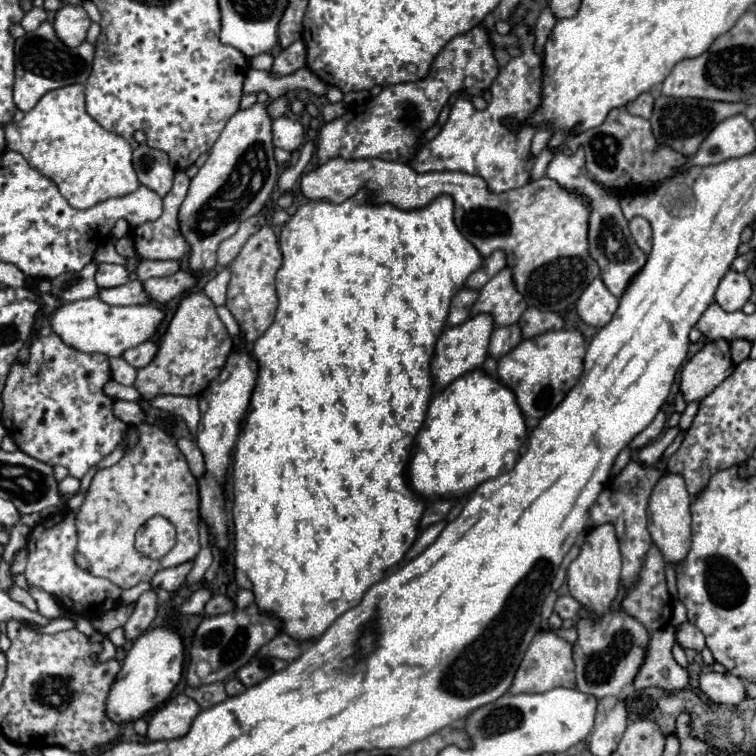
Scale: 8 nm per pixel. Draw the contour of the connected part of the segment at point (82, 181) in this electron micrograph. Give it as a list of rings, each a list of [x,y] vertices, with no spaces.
[[[68,85],[48,91],[22,121],[4,127],[10,151],[20,153],[34,169],[50,177],[74,209],[88,209],[112,197],[124,197],[138,189],[132,167],[132,147],[120,135],[102,129],[84,107],[84,85]]]

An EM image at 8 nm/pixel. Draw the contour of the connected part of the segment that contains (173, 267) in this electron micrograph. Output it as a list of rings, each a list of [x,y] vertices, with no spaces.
[[[138,261],[136,275],[140,281],[146,281],[150,277],[166,277],[180,269],[178,261]]]

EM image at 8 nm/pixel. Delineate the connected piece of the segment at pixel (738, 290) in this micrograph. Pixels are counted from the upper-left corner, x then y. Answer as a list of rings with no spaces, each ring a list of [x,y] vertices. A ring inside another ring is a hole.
[[[730,269],[718,285],[716,303],[724,311],[738,311],[750,299],[750,293],[752,293],[752,289],[750,289],[748,277],[744,273]]]

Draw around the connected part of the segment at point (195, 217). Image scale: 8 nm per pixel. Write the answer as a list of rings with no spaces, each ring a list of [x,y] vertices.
[[[256,103],[250,109],[238,111],[224,127],[224,131],[220,133],[218,141],[212,145],[210,149],[210,157],[208,161],[200,167],[200,171],[192,177],[190,181],[190,189],[186,199],[180,205],[180,213],[178,213],[178,223],[180,223],[180,235],[184,237],[184,241],[190,247],[190,257],[188,257],[188,265],[192,273],[208,273],[216,267],[216,251],[218,245],[232,237],[238,231],[238,225],[242,221],[246,221],[252,215],[258,215],[266,201],[270,199],[270,193],[276,185],[278,179],[278,165],[274,159],[274,145],[272,145],[272,119],[266,113],[268,103]]]

